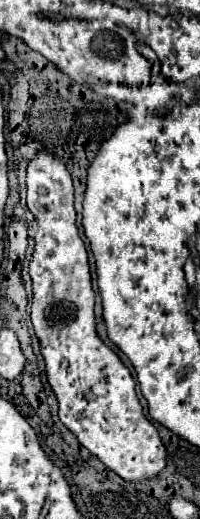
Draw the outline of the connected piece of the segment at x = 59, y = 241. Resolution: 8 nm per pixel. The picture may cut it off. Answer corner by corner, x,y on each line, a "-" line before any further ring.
40,151
28,165
26,185
28,209
36,221
34,251
28,267
32,277
30,317
40,341
48,383
58,399
58,417
82,447
122,479
152,479
166,467
166,447
154,423
144,415
130,371
96,333
90,265
86,245
74,225
70,173
62,161

